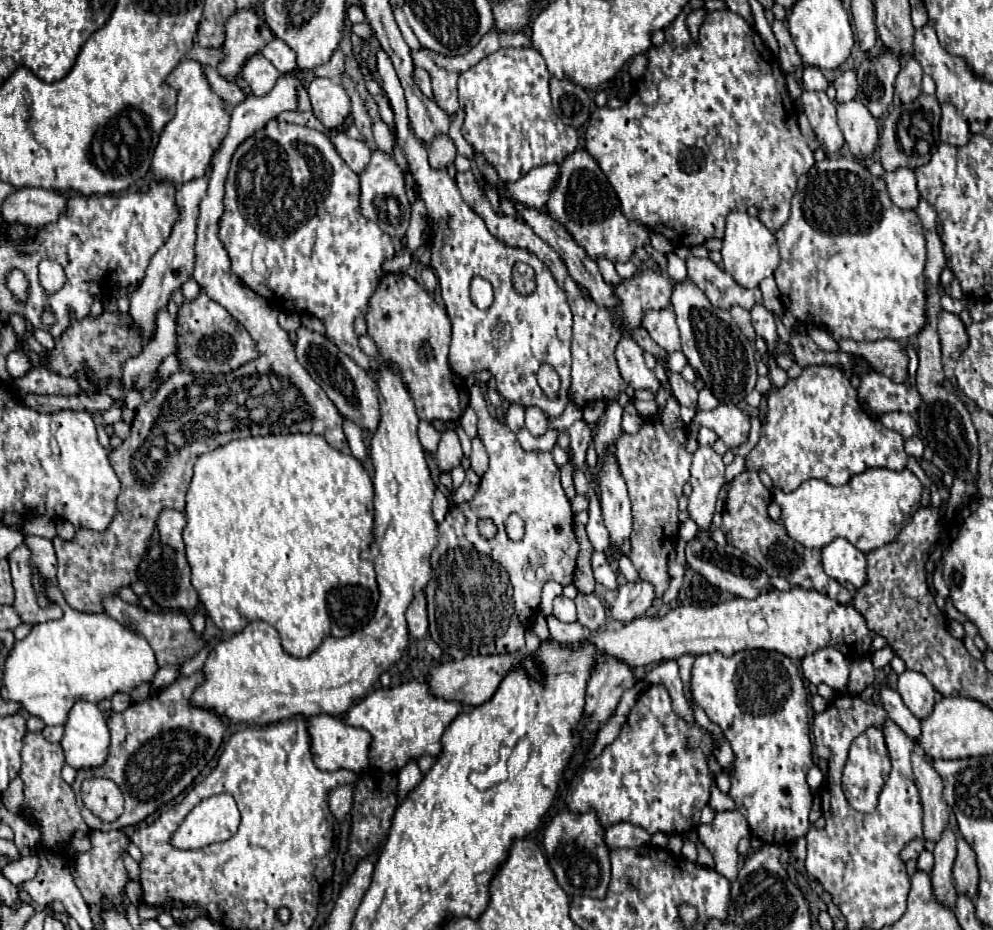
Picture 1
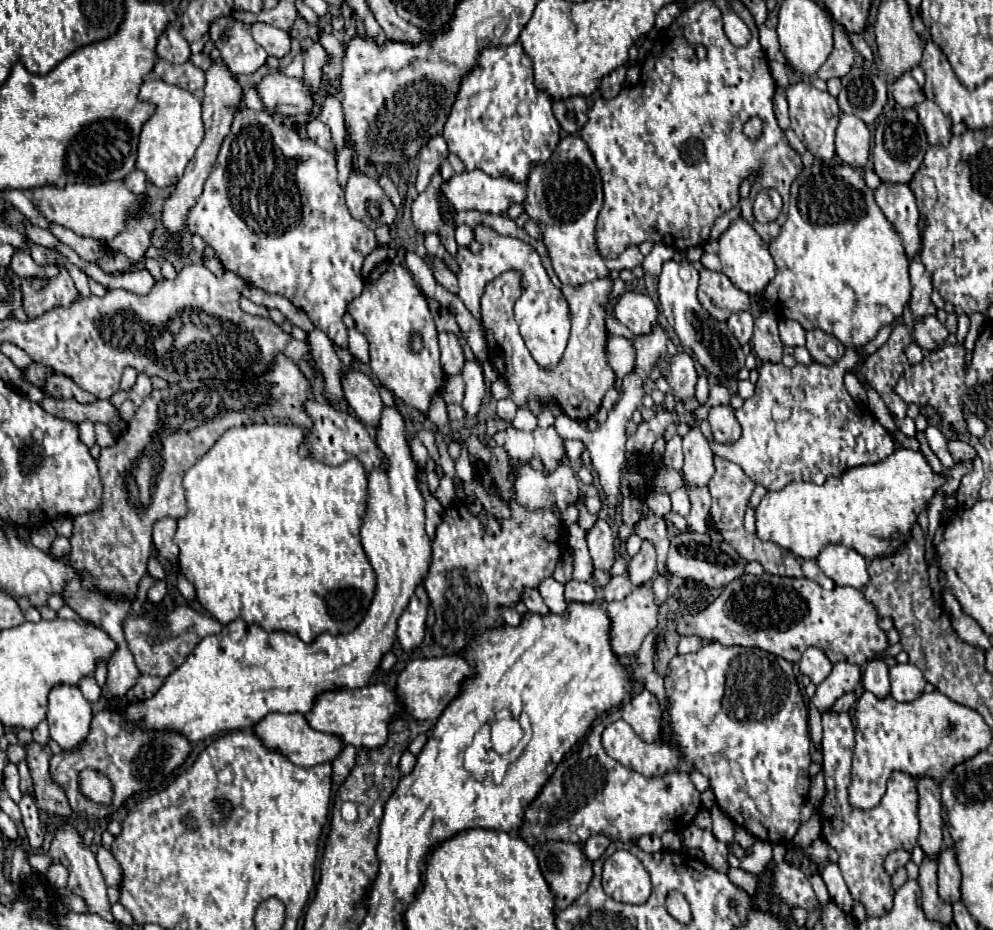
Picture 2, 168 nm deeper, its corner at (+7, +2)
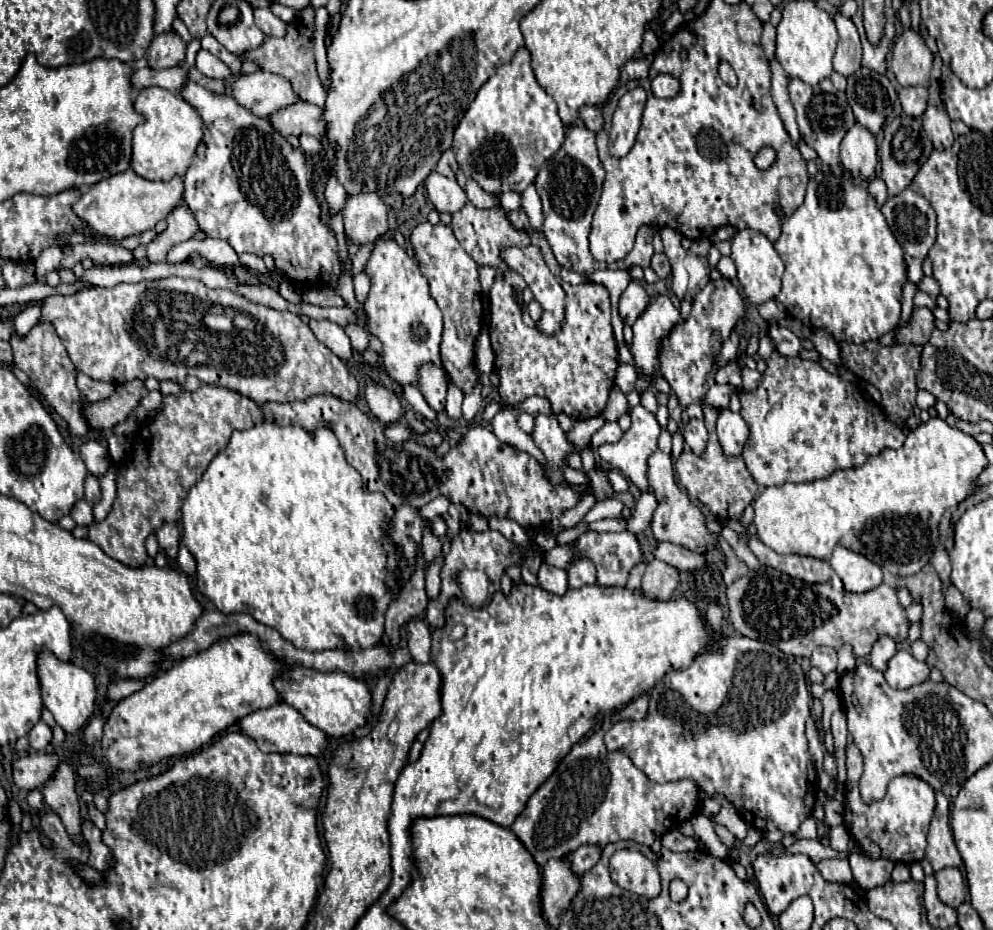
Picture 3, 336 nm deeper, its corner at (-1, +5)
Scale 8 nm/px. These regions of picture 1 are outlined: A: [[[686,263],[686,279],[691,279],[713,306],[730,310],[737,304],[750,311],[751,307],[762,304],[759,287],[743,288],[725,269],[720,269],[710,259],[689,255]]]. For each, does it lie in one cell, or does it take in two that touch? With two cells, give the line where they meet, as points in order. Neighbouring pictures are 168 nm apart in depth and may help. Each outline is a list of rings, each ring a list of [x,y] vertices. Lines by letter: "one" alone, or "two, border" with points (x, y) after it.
A: one

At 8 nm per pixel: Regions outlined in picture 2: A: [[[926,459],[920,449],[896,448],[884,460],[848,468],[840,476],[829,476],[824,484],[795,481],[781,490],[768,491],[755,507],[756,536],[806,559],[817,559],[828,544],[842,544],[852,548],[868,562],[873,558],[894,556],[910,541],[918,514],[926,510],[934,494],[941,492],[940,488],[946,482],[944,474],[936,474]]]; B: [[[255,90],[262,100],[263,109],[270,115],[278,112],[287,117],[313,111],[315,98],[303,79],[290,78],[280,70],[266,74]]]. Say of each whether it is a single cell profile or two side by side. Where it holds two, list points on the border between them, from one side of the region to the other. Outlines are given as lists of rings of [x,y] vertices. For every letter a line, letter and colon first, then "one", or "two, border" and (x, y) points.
A: one
B: one

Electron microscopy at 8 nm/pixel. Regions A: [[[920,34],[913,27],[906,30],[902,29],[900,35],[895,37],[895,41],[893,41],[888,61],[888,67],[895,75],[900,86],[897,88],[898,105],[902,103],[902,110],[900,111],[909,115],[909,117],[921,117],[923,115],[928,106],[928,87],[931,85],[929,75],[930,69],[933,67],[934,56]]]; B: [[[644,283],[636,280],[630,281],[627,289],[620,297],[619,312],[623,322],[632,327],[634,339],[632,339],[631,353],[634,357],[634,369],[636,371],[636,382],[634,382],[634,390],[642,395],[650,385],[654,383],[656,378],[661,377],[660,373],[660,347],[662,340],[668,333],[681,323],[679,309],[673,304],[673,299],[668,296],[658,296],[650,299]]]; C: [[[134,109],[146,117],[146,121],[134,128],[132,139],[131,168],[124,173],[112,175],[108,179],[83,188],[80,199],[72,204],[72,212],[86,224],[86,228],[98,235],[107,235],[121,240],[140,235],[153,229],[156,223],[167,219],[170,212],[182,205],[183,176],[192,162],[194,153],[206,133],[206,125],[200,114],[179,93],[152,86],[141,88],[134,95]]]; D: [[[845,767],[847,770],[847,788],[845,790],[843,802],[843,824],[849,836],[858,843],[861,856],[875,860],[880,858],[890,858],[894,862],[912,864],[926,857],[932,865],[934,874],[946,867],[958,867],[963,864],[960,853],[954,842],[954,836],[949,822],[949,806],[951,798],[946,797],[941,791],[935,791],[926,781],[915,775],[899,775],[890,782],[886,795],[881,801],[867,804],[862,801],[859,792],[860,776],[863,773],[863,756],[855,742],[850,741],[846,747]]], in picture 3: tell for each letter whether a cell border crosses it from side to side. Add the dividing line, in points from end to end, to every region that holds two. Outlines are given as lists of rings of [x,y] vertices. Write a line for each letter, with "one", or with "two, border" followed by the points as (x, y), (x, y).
A: two, border (900, 87), (921, 84), (927, 88)
B: two, border (651, 299), (639, 317), (630, 325)
C: two, border (130, 168), (141, 176), (150, 179), (167, 180), (176, 174), (182, 177)
D: two, border (935, 791), (934, 808), (926, 832), (925, 856)

